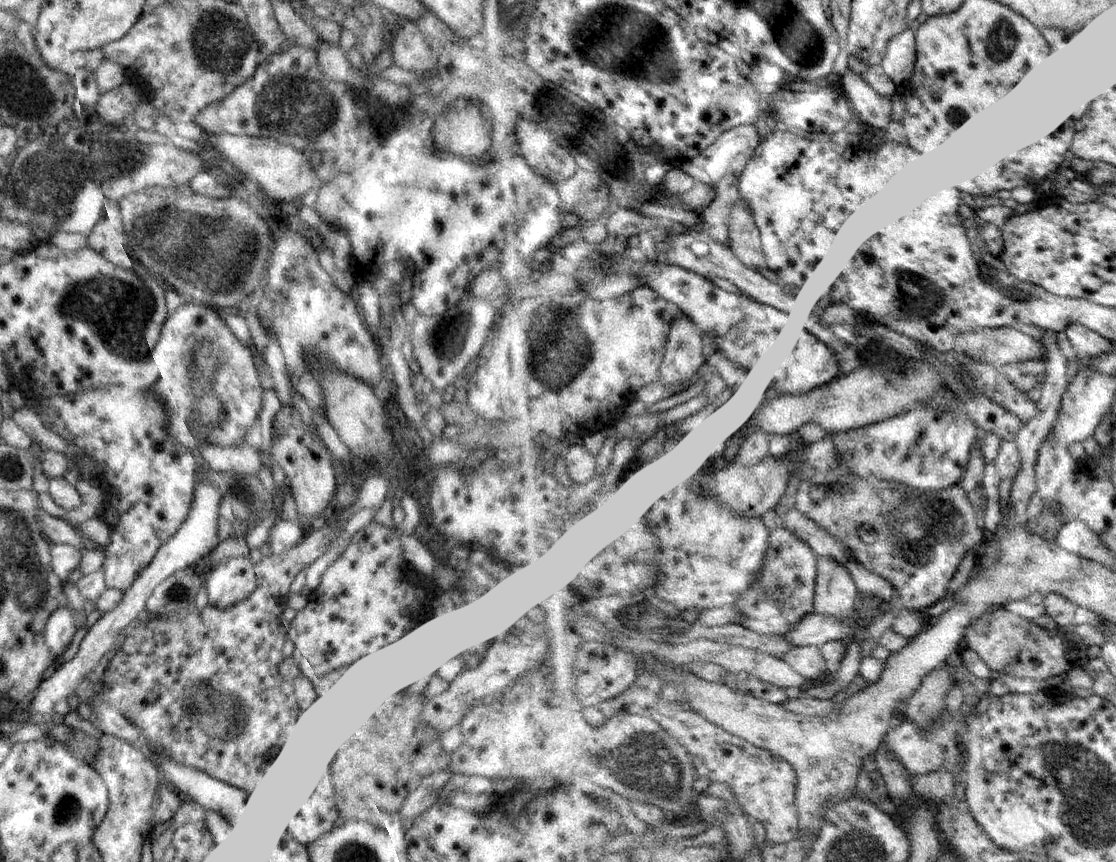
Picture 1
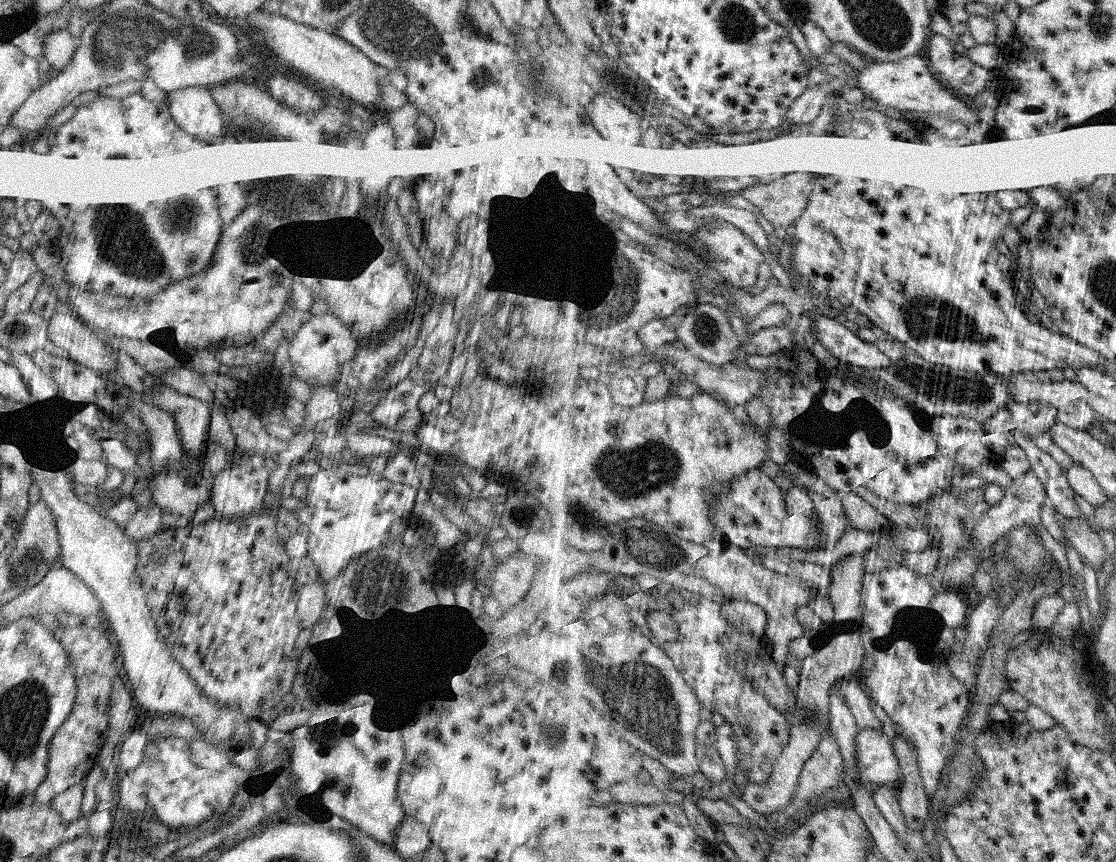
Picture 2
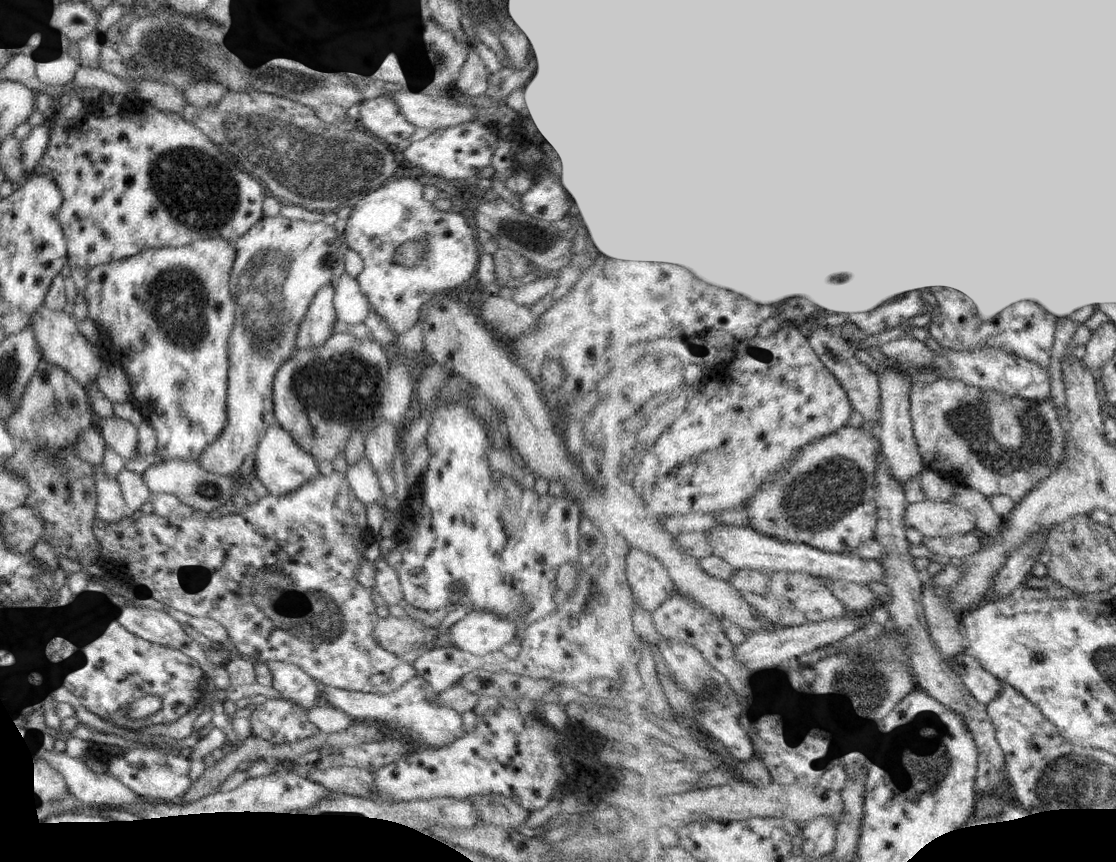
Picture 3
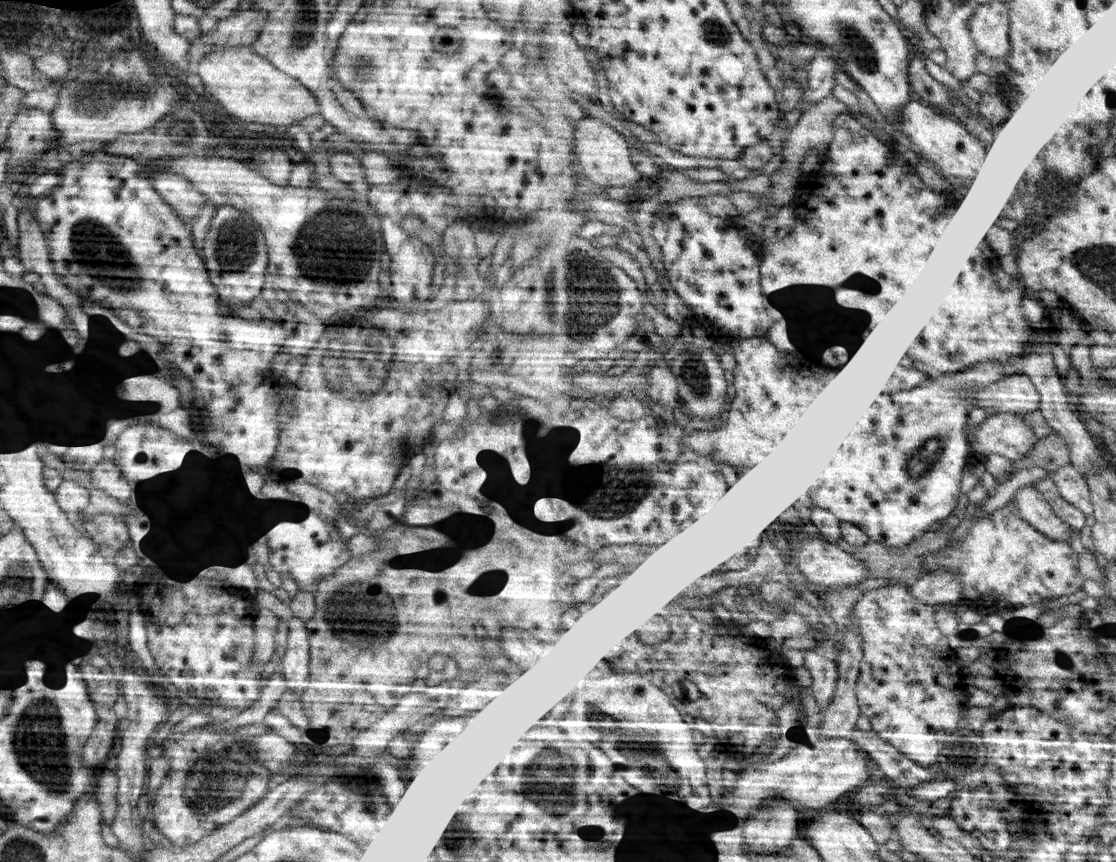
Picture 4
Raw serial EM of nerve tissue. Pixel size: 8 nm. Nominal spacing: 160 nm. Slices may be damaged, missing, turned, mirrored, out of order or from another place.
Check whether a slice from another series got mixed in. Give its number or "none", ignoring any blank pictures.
none

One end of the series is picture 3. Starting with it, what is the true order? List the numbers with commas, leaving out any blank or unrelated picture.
3, 1, 2, 4

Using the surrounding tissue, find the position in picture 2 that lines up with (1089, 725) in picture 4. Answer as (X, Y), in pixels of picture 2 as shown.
(1088, 750)

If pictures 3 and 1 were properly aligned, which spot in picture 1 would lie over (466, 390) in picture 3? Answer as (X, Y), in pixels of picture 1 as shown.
(395, 501)

